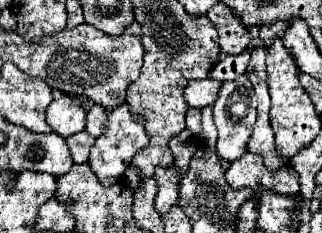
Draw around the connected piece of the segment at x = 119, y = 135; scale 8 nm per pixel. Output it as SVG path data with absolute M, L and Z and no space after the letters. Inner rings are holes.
M121 102L119 106L115 106L115 110L105 110L105 114L107 114L107 130L97 138L97 142L91 148L89 166L97 174L97 178L99 178L99 182L103 186L111 186L111 184L115 184L125 174L125 170L131 164L131 158L141 148L145 148L149 144L149 136L145 132L143 118L133 116L131 110L129 110L129 106L125 102Z

